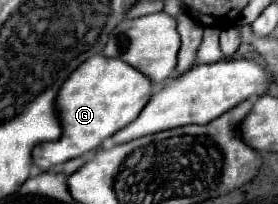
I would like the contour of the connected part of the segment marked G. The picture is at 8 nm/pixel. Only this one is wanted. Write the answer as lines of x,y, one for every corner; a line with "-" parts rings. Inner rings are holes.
101,54
91,56
69,76
69,80
59,90
57,110
61,114
63,136
57,142
35,146
33,164
41,170
49,170
99,148
105,138
113,136
117,130
125,128
139,116
143,106
149,102
153,90
155,84
127,62

